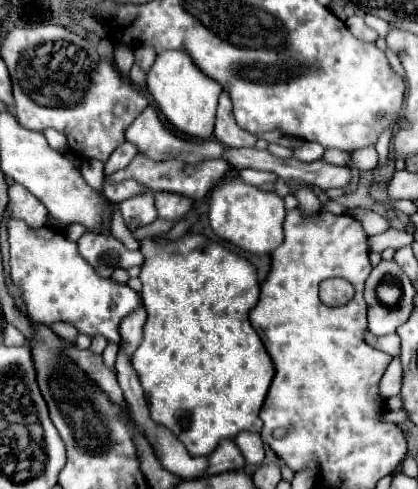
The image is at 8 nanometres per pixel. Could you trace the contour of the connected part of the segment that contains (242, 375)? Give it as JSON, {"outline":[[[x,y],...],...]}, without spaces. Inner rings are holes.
{"outline":[[[186,233],[178,241],[162,235],[140,241],[144,263],[140,267],[142,303],[148,313],[144,339],[132,355],[132,365],[144,387],[150,417],[170,429],[190,455],[210,455],[222,439],[234,439],[240,431],[260,433],[258,417],[272,379],[272,361],[256,331],[248,321],[248,311],[256,305],[260,287],[250,261],[208,241],[204,235]]]}

